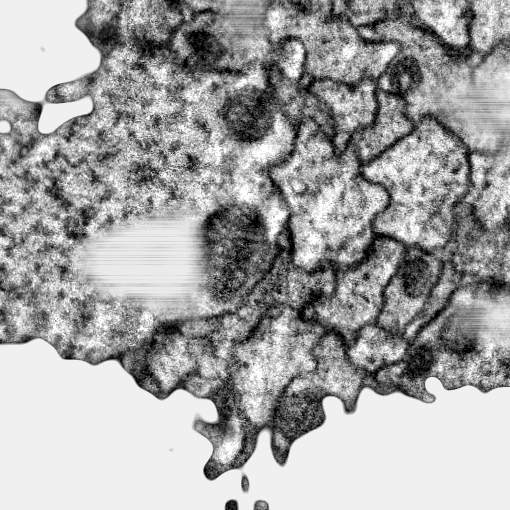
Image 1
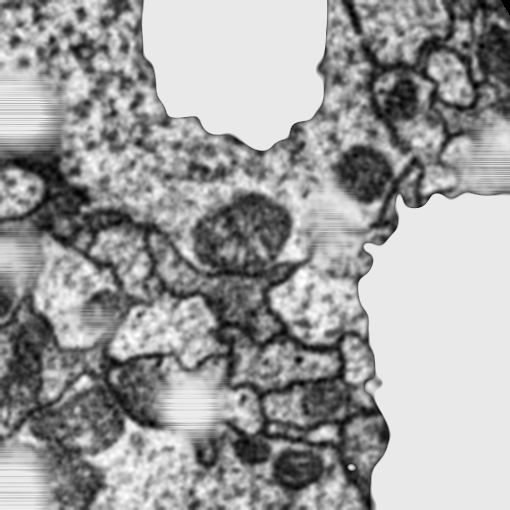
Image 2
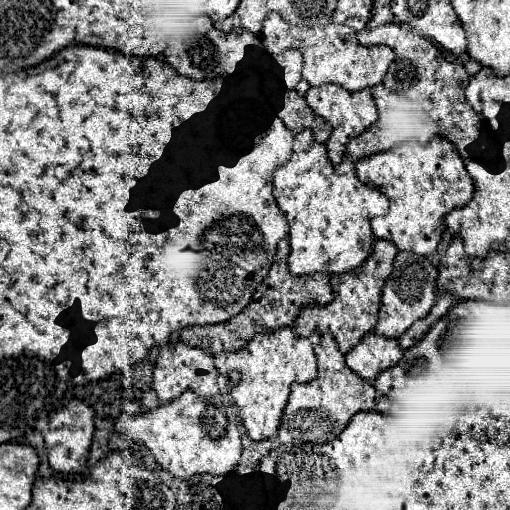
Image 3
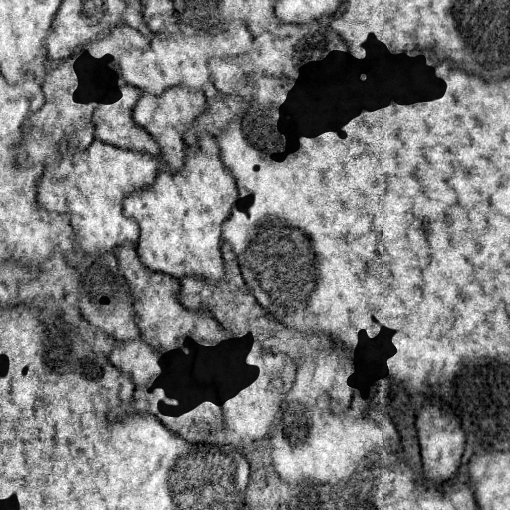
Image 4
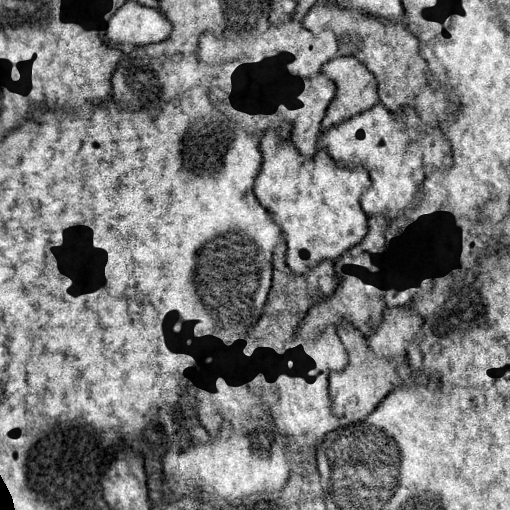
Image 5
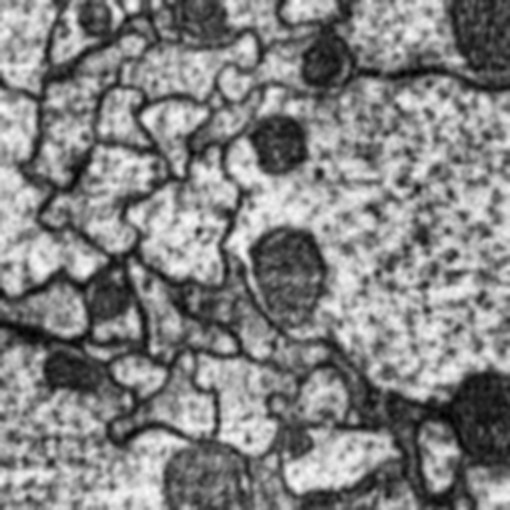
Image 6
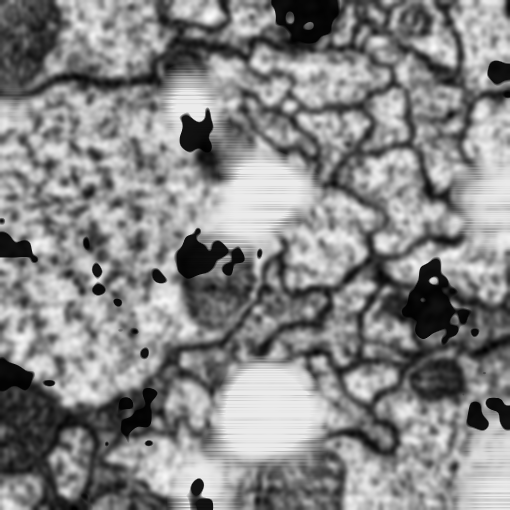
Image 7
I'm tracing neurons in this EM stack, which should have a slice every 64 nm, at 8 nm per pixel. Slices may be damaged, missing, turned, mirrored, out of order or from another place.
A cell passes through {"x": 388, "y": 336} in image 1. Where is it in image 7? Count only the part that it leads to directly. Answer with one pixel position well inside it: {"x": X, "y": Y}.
{"x": 365, "y": 382}

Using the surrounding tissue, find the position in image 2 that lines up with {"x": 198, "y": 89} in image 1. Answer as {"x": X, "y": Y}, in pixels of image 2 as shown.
{"x": 364, "y": 117}

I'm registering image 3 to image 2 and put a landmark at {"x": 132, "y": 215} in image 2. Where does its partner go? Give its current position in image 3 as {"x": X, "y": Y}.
{"x": 155, "y": 337}

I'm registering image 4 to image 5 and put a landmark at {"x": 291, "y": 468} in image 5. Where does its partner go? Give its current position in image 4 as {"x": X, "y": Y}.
{"x": 275, "y": 470}

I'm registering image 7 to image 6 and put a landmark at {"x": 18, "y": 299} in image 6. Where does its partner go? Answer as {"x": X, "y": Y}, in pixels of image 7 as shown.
{"x": 491, "y": 299}

